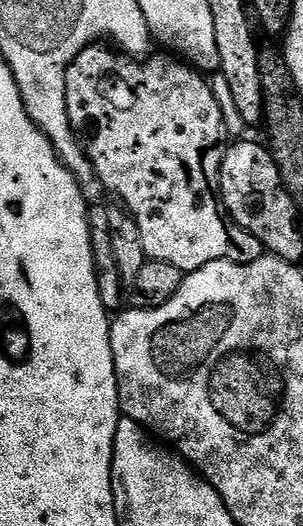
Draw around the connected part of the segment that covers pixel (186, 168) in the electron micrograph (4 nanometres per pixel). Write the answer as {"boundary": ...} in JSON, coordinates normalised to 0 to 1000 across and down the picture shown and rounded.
{"boundary":[[[340,82],[290,86],[228,120],[215,135],[221,226],[248,241],[297,230],[317,238],[300,283],[294,276],[310,335],[353,337],[356,356],[409,382],[396,384],[459,433],[488,490],[571,500],[607,521],[644,519],[706,496],[835,500],[855,489],[842,483],[848,452],[749,407],[716,365],[743,251],[733,207],[706,186],[693,152],[564,105],[449,112],[350,89],[366,91]]]}

